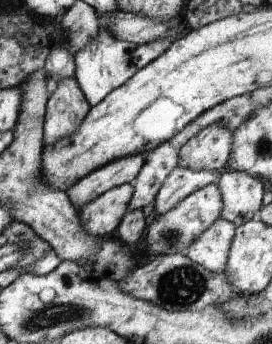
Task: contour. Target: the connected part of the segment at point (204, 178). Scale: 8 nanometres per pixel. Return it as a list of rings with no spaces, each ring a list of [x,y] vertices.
[[[175,167],[154,200],[154,214],[167,214],[173,208],[177,208],[184,198],[205,186],[218,183],[219,179],[219,174],[214,170],[196,171]]]

